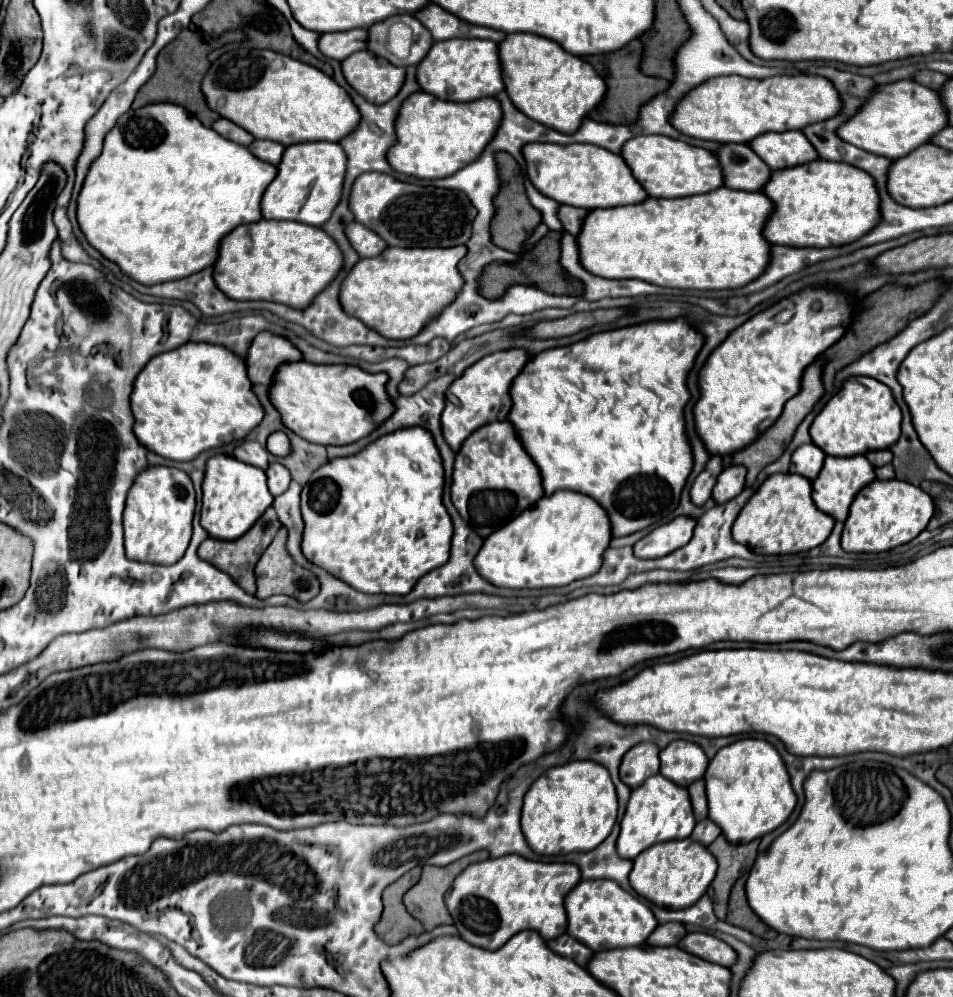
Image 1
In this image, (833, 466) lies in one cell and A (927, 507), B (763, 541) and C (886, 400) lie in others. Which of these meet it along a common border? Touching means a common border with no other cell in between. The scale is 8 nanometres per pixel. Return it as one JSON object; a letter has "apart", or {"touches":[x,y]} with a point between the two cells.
{"A":{"touches":[854,498]},"B":{"touches":[818,507]},"C":{"touches":[844,456]}}

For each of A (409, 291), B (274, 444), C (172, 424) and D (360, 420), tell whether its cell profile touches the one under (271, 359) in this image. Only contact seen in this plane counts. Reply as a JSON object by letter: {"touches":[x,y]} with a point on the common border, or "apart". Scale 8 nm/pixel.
{"A":"apart","B":"apart","C":{"touches":[247,372]},"D":{"touches":[279,365]}}

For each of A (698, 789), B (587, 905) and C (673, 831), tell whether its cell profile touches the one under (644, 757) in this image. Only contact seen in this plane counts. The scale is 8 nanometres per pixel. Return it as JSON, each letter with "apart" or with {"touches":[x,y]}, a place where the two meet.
{"A":"apart","B":"apart","C":{"touches":[644,781]}}

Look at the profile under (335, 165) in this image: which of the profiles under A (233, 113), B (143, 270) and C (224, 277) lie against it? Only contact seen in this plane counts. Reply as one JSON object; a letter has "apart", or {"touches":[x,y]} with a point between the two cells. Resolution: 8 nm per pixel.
{"A":{"touches":[312,141]},"B":{"touches":[264,192]},"C":{"touches":[292,220]}}

